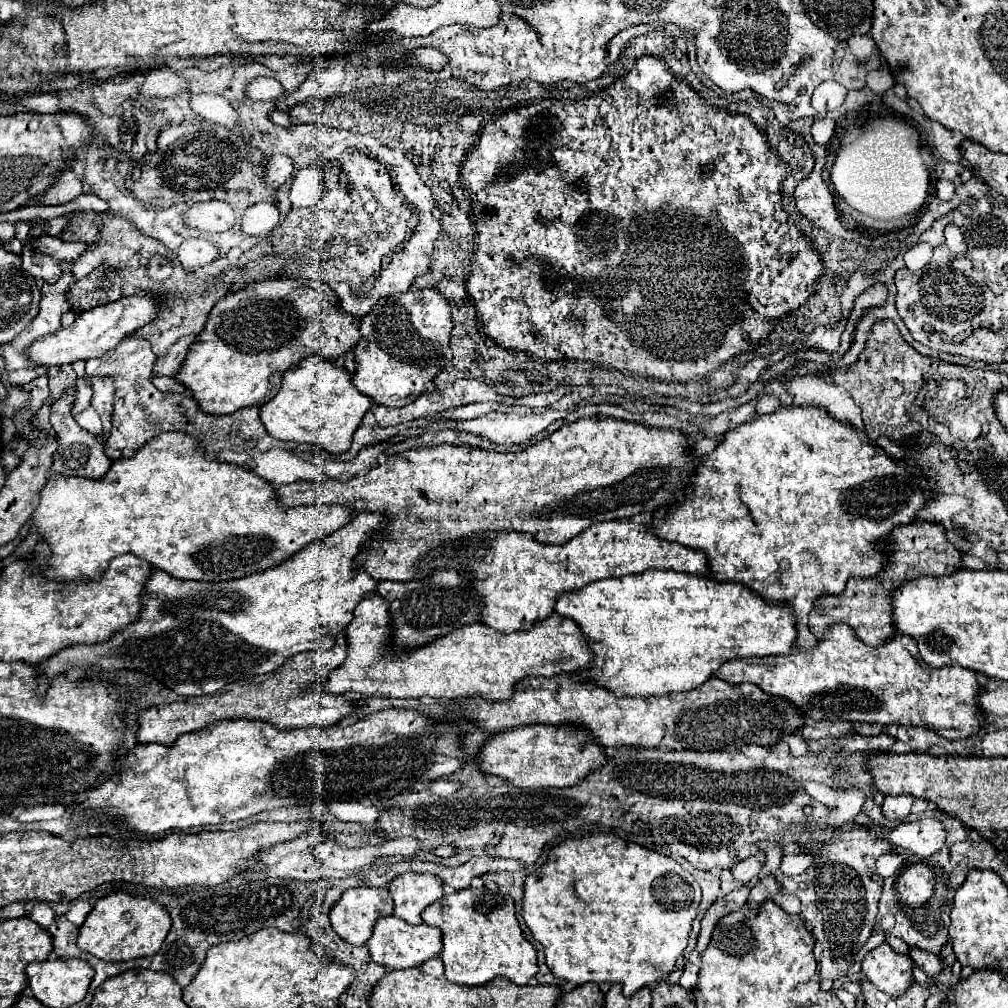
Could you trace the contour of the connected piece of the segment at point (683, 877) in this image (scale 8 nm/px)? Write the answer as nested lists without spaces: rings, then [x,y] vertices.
[[[592,834],[588,838],[582,840],[564,840],[562,844],[558,844],[552,852],[548,862],[538,868],[536,872],[532,872],[530,876],[526,876],[526,884],[524,884],[524,906],[522,906],[522,918],[526,922],[526,926],[530,928],[532,936],[536,942],[540,942],[544,946],[546,952],[546,964],[550,968],[550,972],[556,978],[562,978],[566,982],[572,984],[586,984],[586,982],[594,982],[594,984],[622,984],[622,994],[624,996],[632,996],[634,992],[638,992],[640,988],[648,986],[650,982],[660,982],[666,980],[668,974],[674,970],[678,956],[682,954],[682,950],[688,944],[688,934],[692,928],[692,920],[696,918],[696,910],[700,904],[700,886],[696,884],[696,880],[692,878],[690,872],[686,872],[676,860],[662,856],[658,852],[652,852],[640,844],[634,842],[626,842],[614,834]]]

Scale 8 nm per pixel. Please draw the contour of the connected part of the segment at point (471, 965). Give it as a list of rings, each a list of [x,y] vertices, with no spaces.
[[[444,896],[422,912],[422,920],[442,930],[444,948],[440,958],[450,982],[484,986],[494,978],[504,976],[510,982],[524,986],[538,972],[538,954],[520,928],[514,900],[488,900],[488,896],[478,896],[478,900],[456,900],[454,896]]]

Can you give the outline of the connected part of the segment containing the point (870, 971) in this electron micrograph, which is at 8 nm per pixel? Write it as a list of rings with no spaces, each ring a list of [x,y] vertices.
[[[886,942],[870,950],[862,960],[862,972],[868,982],[890,996],[898,996],[908,988],[912,978],[912,960],[894,952]]]

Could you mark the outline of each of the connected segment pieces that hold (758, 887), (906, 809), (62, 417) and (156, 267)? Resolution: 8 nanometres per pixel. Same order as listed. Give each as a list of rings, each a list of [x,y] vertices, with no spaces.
[[[766,876],[762,878],[760,882],[756,882],[752,888],[750,888],[750,898],[746,902],[746,908],[758,908],[764,900],[772,900],[776,894],[780,892],[780,884],[772,878],[772,876]]]
[[[886,796],[884,798],[884,814],[888,820],[904,820],[910,814],[914,796]]]
[[[66,388],[62,394],[62,400],[56,400],[52,404],[52,414],[50,414],[50,424],[54,426],[56,434],[58,434],[58,450],[52,462],[52,474],[62,474],[62,476],[82,476],[82,478],[92,478],[92,480],[100,480],[108,468],[112,466],[110,458],[104,452],[104,446],[98,442],[98,436],[90,434],[88,430],[80,428],[76,424],[76,420],[70,414],[70,408],[74,404],[78,388]]]
[[[154,256],[154,258],[150,260],[148,276],[150,276],[152,280],[164,280],[164,278],[168,278],[170,274],[172,274],[172,266],[170,266],[168,260],[164,260],[164,258],[160,258],[160,256]]]

